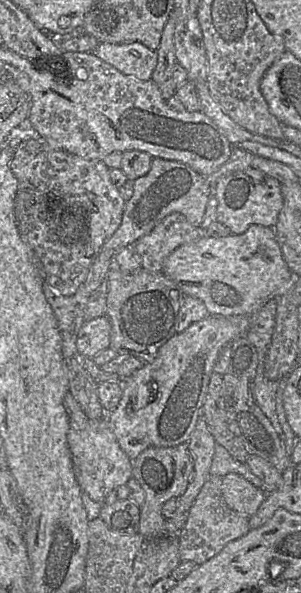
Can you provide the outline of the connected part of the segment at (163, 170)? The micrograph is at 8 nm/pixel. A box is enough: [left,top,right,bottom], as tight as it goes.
[83,157,212,296]

